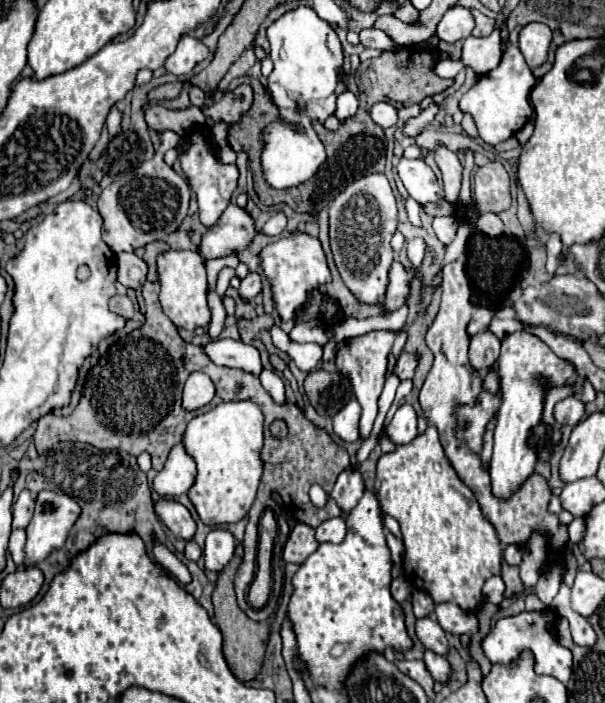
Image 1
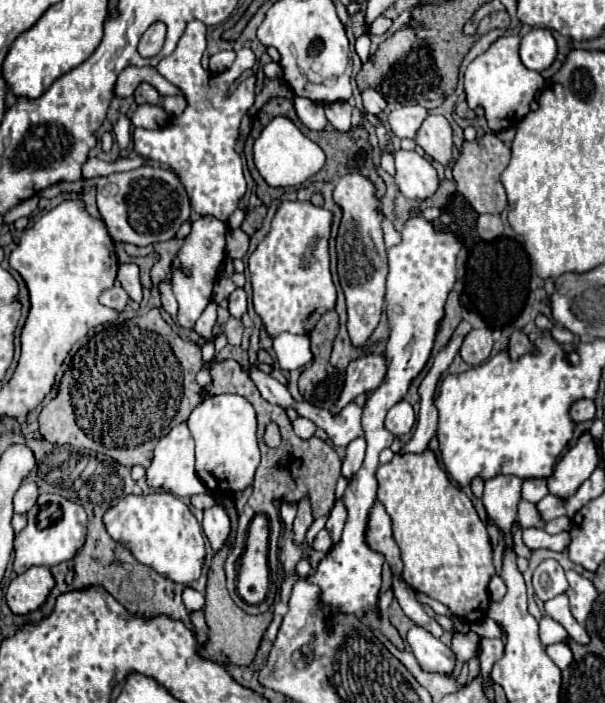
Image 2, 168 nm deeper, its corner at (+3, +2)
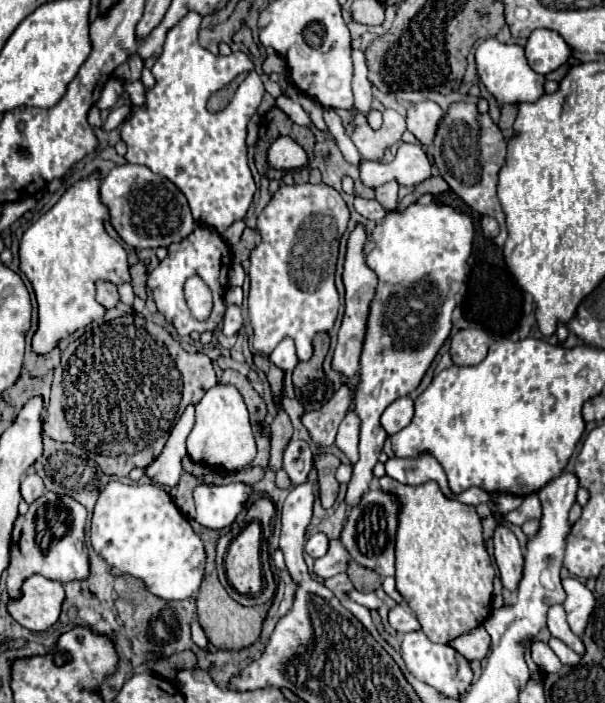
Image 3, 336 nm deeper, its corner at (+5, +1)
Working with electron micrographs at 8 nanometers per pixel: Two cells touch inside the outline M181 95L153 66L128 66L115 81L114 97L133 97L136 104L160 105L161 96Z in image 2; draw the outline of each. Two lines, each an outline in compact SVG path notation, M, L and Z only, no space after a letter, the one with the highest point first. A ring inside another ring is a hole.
M149 65L141 67L128 66L128 68L124 68L123 71L119 73L119 76L117 76L113 95L117 98L132 97L135 88L137 88L138 84L142 84L142 82L148 82L153 85L162 96L166 96L167 94L181 95L178 88L174 87L174 84L169 83L168 80L165 80L165 78L159 74L156 67Z
M142 82L138 84L135 88L132 97L136 104L151 104L151 105L160 105L162 99L162 94L159 94L157 89L148 82Z

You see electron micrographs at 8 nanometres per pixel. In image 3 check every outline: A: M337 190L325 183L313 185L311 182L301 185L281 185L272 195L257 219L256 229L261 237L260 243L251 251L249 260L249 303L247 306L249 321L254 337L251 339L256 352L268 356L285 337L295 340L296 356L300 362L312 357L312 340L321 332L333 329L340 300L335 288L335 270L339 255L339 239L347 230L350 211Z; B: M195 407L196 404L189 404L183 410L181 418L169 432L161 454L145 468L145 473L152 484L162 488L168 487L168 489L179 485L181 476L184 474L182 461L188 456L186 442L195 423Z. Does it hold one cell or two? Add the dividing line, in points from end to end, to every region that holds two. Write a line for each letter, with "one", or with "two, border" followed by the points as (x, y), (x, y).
A: one
B: one

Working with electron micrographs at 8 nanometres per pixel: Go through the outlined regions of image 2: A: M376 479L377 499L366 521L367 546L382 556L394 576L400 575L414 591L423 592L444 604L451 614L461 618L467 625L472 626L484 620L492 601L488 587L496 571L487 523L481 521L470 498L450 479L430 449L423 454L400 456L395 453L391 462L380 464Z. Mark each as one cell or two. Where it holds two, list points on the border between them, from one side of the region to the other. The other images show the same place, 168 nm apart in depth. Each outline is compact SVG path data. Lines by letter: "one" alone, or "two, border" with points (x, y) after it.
A: two, border (377, 499), (384, 507), (391, 521), (391, 531), (398, 546), (402, 564), (400, 575)

